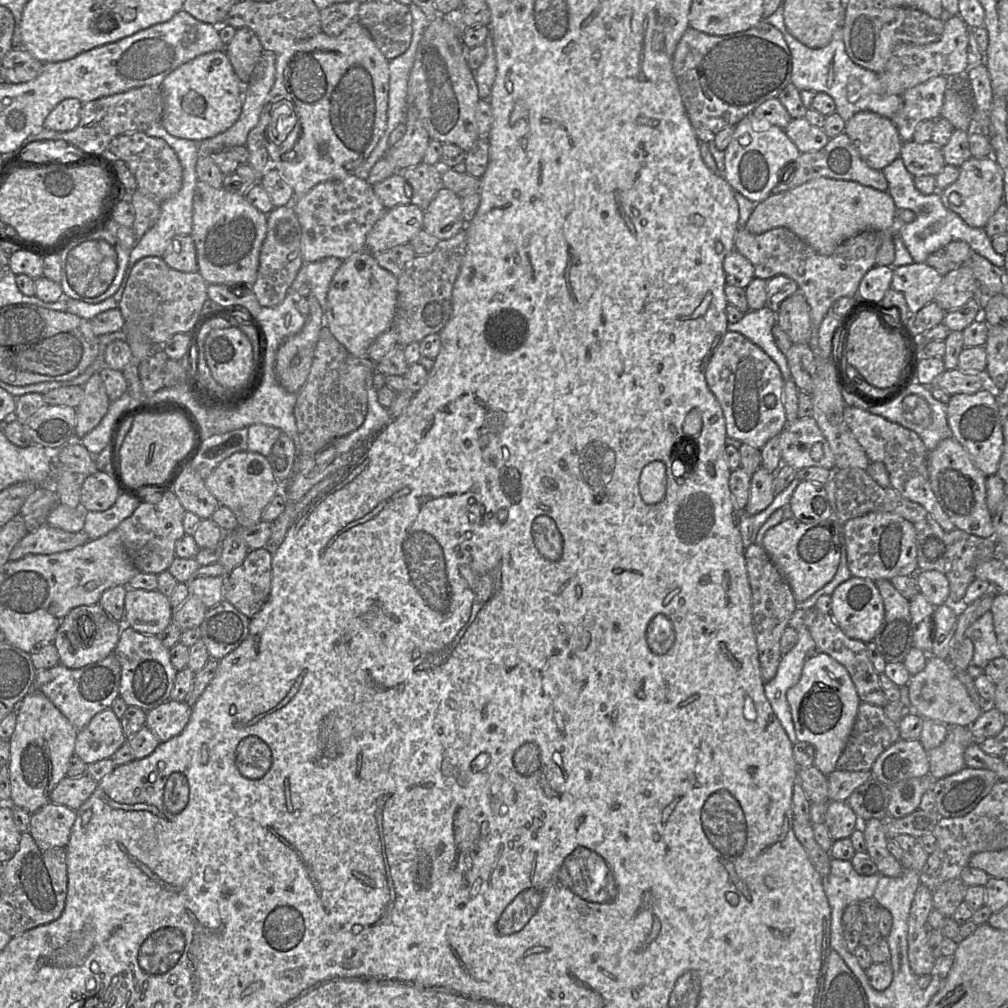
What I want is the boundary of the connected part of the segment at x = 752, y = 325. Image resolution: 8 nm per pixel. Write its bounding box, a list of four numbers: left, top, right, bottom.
[728,308,791,381]

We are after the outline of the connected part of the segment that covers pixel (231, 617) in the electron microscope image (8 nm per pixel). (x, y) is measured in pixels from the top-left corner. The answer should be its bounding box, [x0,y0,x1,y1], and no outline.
[199,599,249,661]

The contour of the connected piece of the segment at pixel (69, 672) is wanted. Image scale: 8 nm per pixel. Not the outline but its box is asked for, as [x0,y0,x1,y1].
[33,653,121,731]

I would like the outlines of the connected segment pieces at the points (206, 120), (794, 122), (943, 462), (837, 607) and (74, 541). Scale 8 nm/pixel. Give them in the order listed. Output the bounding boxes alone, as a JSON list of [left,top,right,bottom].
[[162,50,244,141],[784,118,830,153],[928,437,994,538],[830,577,884,644],[9,522,87,561]]

